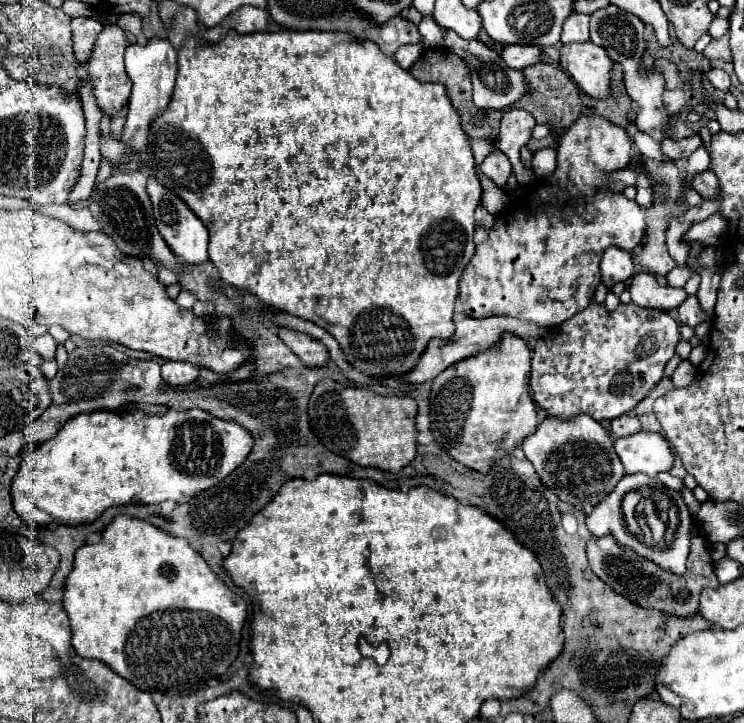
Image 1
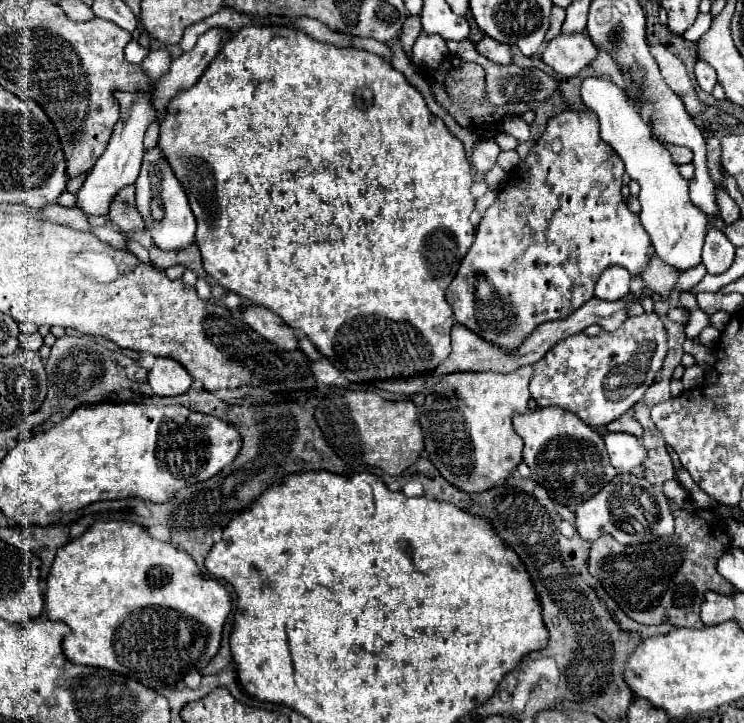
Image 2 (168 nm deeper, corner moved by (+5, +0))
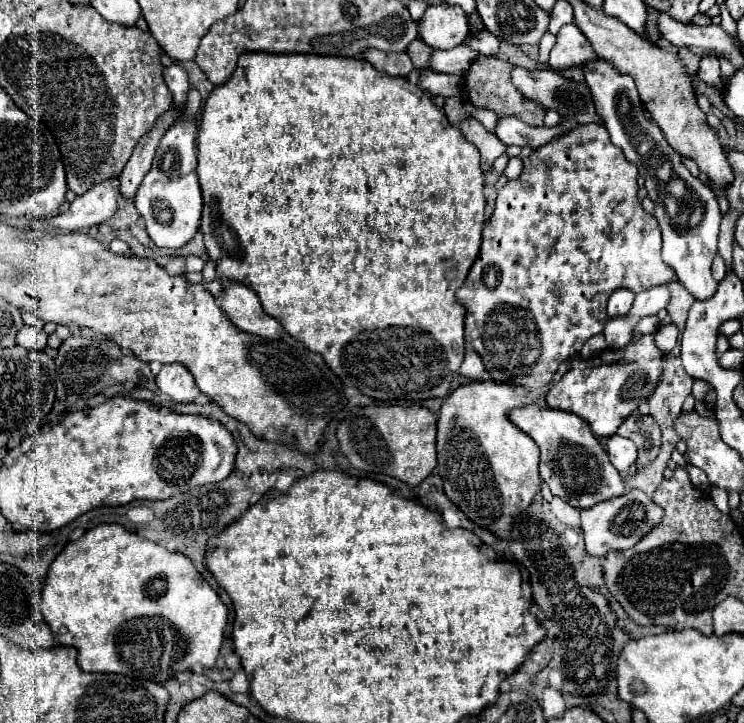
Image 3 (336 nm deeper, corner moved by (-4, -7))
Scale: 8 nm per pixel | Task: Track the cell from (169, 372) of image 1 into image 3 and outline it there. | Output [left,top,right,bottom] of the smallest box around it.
[155,363,201,403]

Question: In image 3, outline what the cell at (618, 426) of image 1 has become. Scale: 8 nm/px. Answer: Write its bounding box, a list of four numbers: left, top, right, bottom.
[617,415,661,467]

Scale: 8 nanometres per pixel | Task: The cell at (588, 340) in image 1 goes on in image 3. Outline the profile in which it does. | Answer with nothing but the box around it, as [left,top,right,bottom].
[547,335,663,437]

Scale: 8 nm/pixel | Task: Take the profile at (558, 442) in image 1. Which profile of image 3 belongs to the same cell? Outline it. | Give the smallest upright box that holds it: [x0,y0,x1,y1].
[507,403,625,509]

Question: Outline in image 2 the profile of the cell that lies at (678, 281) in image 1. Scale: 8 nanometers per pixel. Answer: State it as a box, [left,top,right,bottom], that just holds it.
[674,264,706,292]

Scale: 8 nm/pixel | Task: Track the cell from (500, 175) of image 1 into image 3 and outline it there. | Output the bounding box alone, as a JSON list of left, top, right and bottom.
[459,119,505,171]

